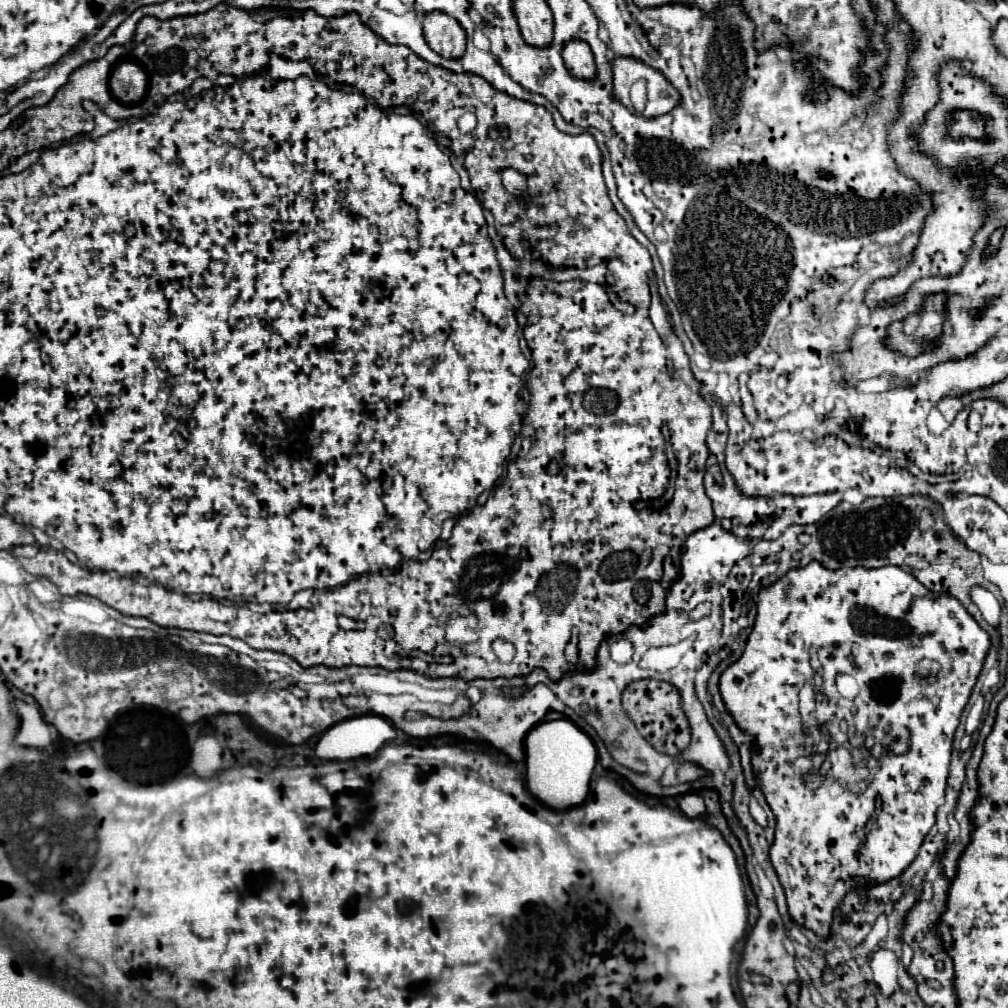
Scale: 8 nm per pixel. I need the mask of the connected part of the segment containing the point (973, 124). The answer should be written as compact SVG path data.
M958 112L954 116L954 124L950 124L950 134L952 136L974 136L974 138L984 138L984 122L974 118L970 112Z

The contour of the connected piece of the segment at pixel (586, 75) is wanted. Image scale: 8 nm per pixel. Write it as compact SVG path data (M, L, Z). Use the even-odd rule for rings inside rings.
M578 40L568 42L564 46L564 64L574 78L596 80L594 56L592 56L592 50L586 42L578 42Z

